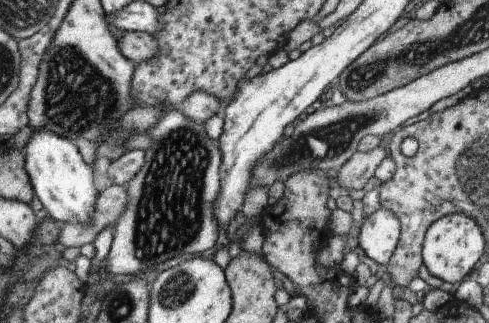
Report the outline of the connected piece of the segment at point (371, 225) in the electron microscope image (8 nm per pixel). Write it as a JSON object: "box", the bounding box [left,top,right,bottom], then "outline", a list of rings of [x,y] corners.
{"box":[357,207,400,270],"outline":[[[381,207],[375,212],[367,211],[357,232],[357,246],[369,261],[382,270],[395,251],[400,232],[399,218],[395,218],[391,210]]]}

